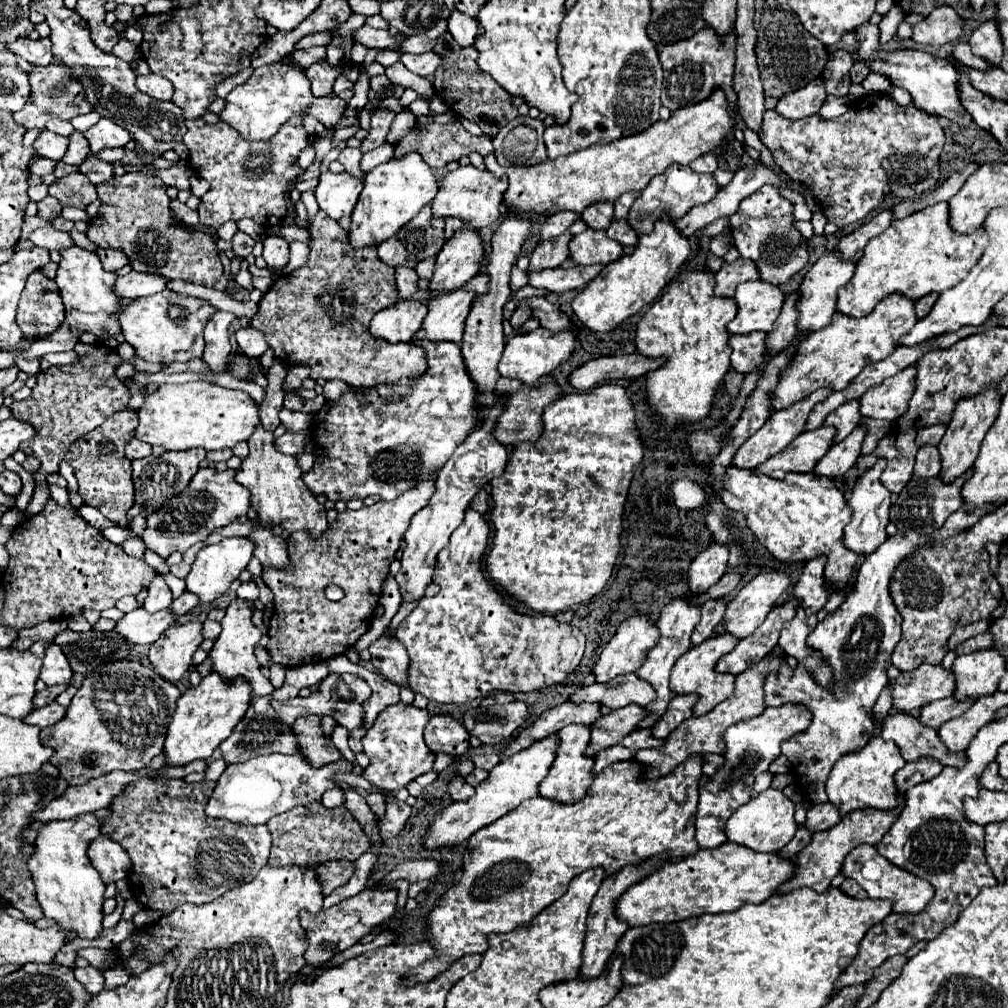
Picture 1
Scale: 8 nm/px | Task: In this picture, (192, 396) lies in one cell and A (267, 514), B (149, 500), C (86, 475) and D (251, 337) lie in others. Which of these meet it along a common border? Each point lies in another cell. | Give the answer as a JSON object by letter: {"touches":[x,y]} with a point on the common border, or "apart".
{"A":{"touches":[253,432]},"B":{"touches":[188,448]},"C":{"touches":[137,423]},"D":"apart"}

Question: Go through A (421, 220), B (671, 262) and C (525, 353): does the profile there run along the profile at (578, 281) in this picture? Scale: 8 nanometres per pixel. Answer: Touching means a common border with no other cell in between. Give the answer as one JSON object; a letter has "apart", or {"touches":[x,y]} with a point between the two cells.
{"A":"apart","B":{"touches":[592,279]},"C":"apart"}

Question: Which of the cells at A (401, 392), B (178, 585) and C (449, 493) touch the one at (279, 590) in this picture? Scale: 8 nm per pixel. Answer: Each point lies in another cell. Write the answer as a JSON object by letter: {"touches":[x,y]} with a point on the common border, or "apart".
{"A":{"touches":[407,490]},"B":"apart","C":{"touches":[420,509]}}

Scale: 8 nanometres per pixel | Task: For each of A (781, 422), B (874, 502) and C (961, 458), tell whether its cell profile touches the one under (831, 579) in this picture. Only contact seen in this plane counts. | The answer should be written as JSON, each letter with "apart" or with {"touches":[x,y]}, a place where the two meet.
{"A":{"touches":[742,468]},"B":{"touches":[844,529]},"C":"apart"}

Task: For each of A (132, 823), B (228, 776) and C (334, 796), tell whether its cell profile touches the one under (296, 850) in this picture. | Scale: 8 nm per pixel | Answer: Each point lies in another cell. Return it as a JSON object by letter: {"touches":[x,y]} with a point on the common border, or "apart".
{"A":{"touches":[271,842]},"B":{"touches":[291,808]},"C":{"touches":[330,807]}}

